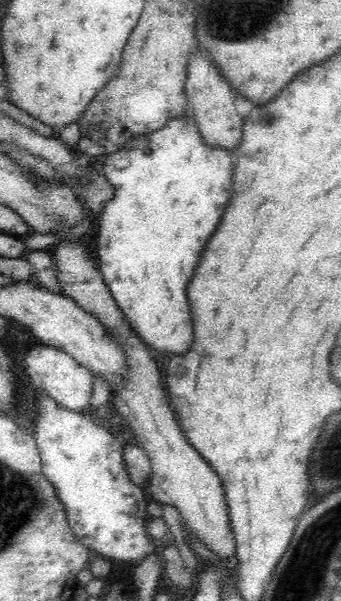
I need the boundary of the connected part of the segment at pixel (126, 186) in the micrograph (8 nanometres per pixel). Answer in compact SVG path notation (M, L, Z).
M188 114L172 118L155 132L134 137L122 149L106 153L101 173L115 192L95 220L94 251L114 301L152 352L180 355L186 353L194 341L186 285L192 279L200 253L214 233L218 217L222 217L232 195L234 160L228 150L205 145L196 128L196 120Z

